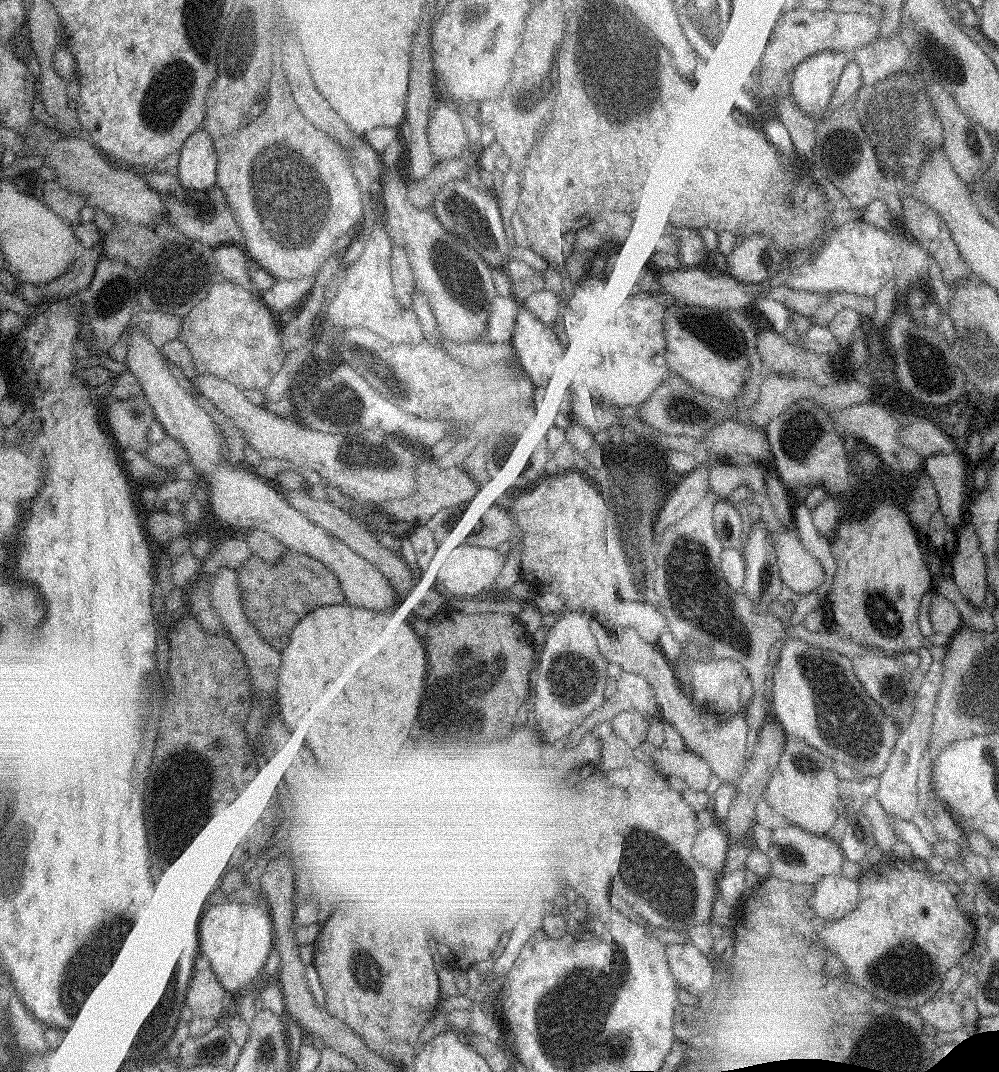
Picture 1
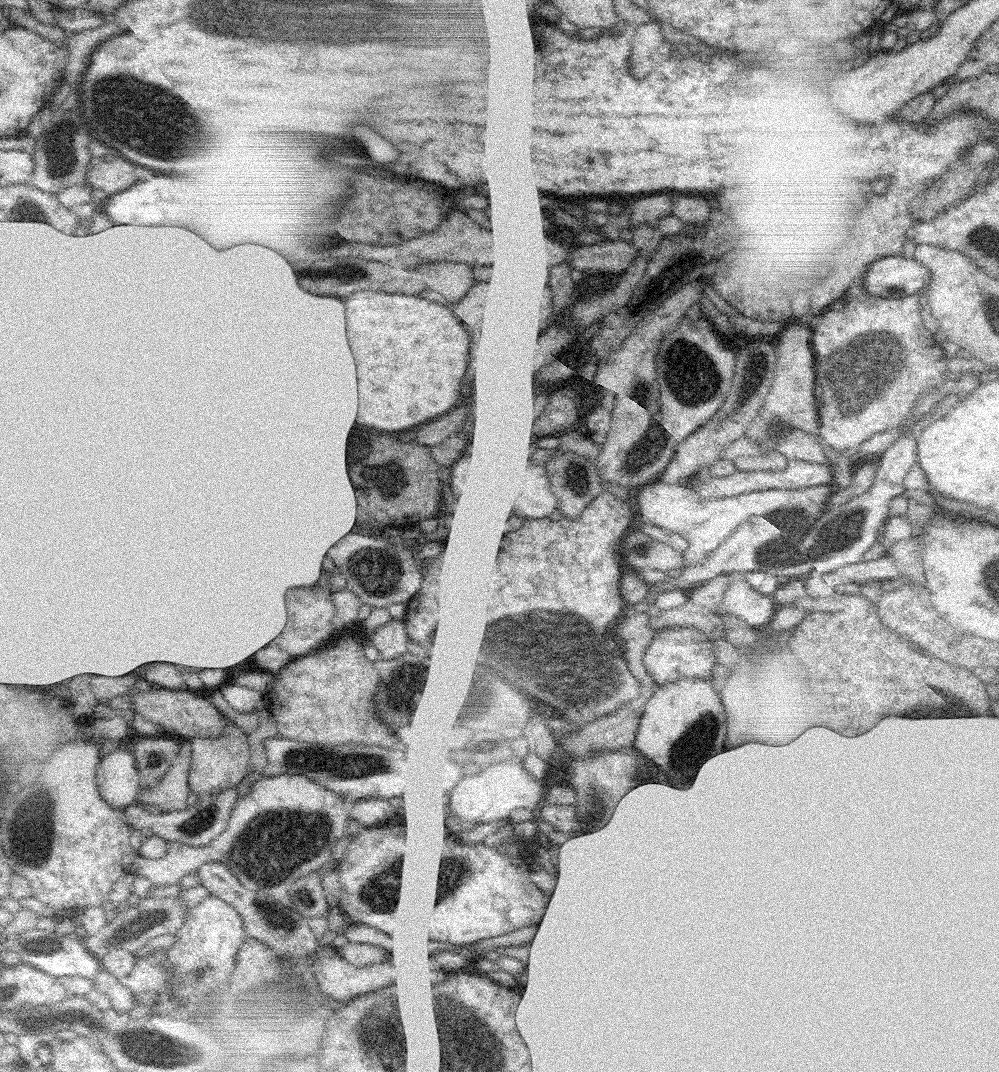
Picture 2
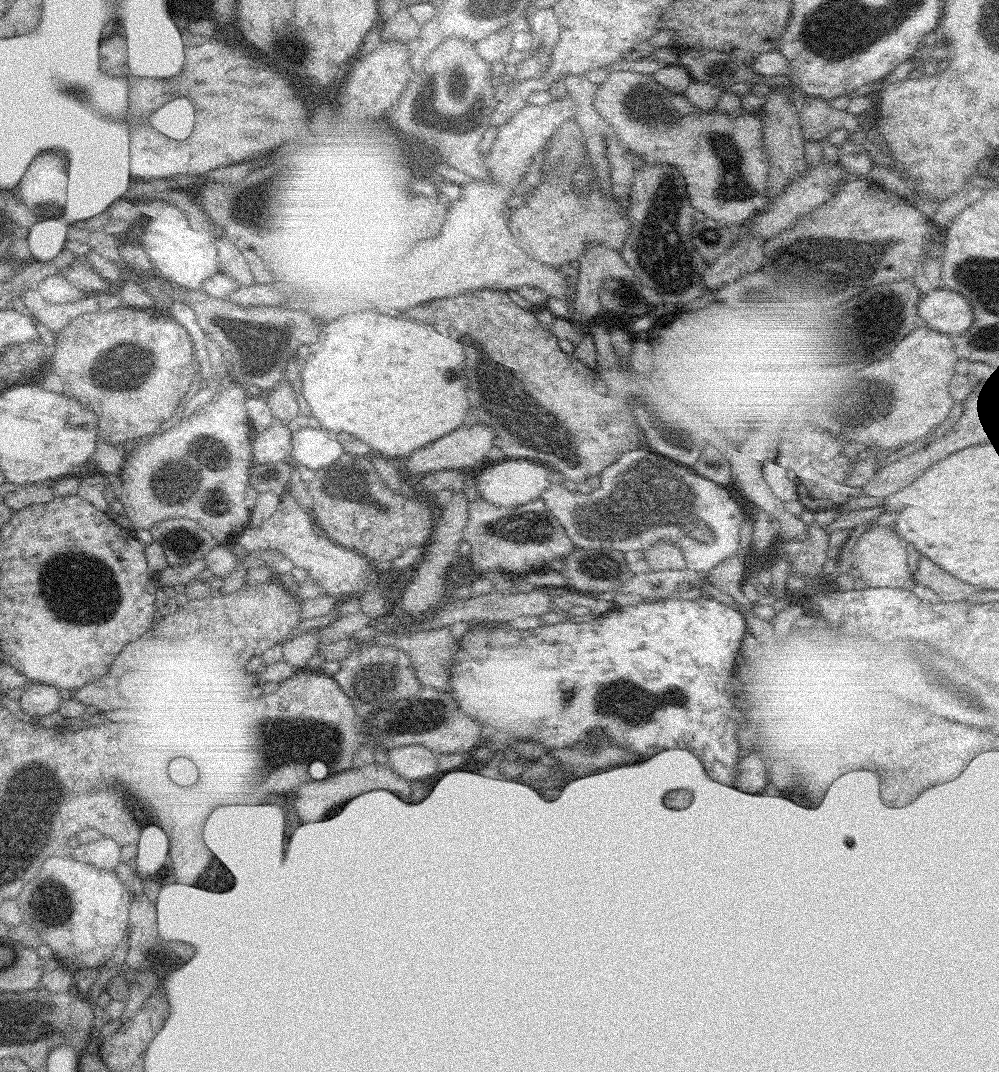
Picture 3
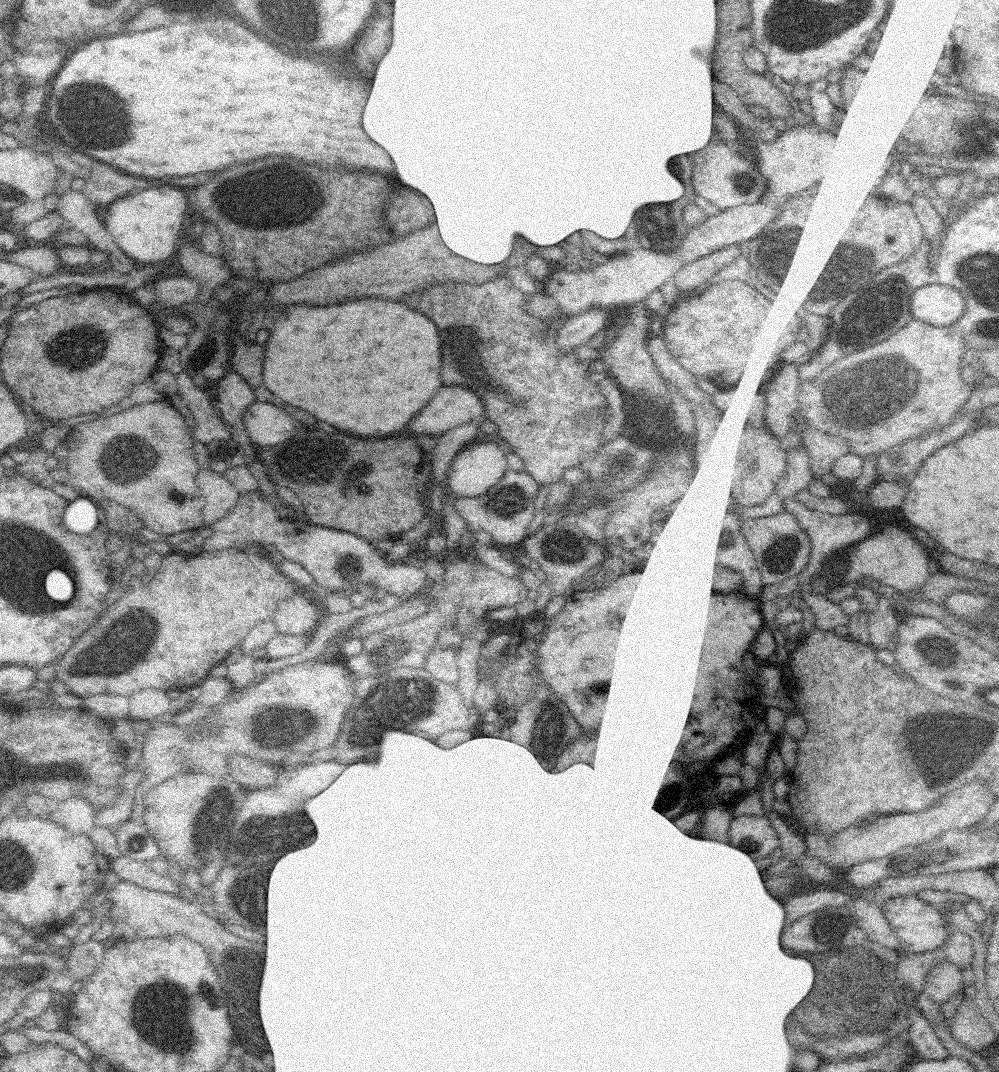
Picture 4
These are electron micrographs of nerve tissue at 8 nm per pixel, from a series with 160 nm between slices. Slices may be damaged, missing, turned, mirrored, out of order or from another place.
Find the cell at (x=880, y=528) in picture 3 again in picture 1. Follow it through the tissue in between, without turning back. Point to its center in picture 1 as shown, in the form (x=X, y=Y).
(x=446, y=134)

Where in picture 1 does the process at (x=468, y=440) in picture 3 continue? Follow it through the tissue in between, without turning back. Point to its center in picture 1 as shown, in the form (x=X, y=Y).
(x=242, y=501)

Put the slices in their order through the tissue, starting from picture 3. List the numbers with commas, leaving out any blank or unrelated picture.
3, 4, 1, 2

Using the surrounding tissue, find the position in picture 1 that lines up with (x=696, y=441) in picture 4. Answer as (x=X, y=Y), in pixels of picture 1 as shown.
(x=378, y=357)

